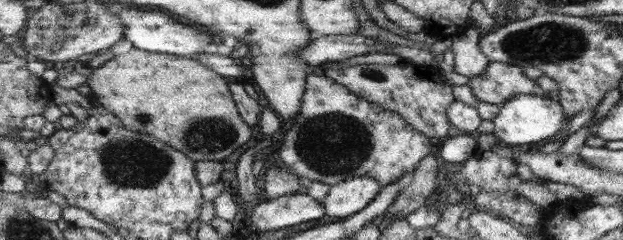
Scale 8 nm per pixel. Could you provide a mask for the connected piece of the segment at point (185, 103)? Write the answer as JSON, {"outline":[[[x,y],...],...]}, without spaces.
{"outline":[[[132,48],[128,53],[116,55],[97,67],[88,76],[87,85],[91,88],[91,94],[95,95],[95,100],[123,120],[129,130],[147,132],[197,162],[235,158],[241,146],[254,136],[252,127],[239,112],[229,88],[230,81],[231,79],[197,62],[197,59]]]}

